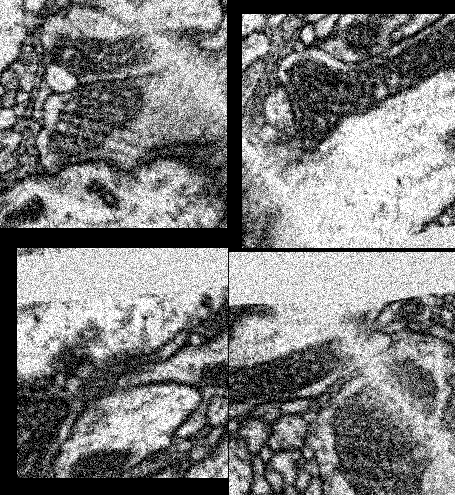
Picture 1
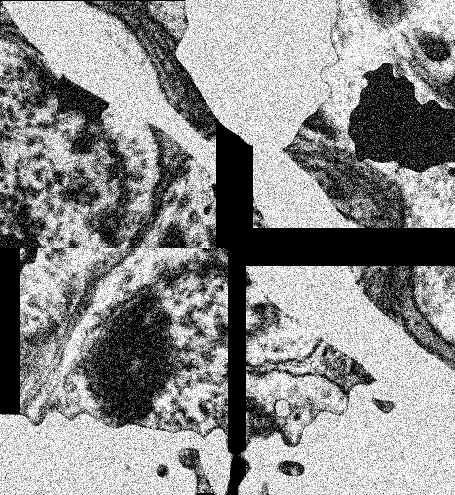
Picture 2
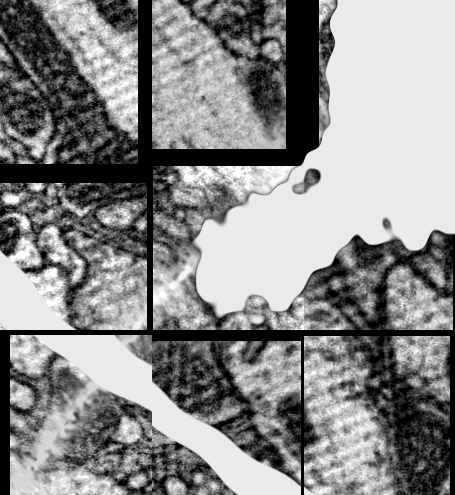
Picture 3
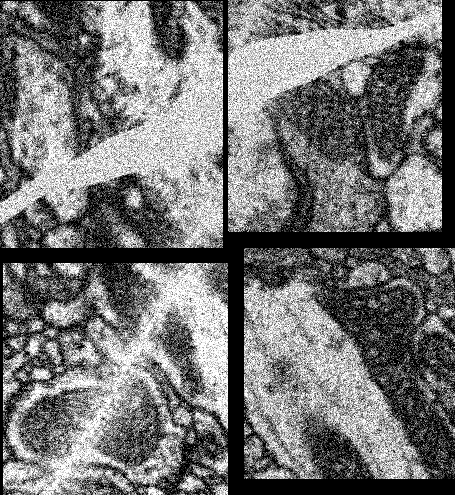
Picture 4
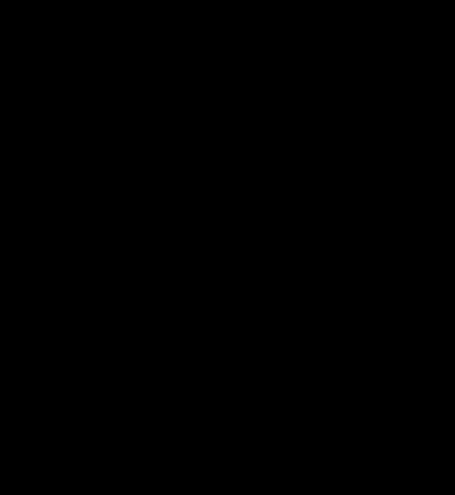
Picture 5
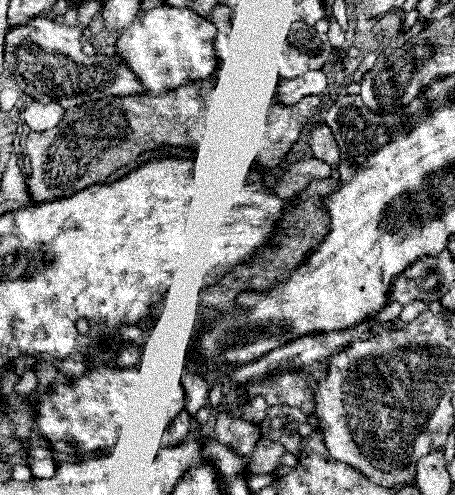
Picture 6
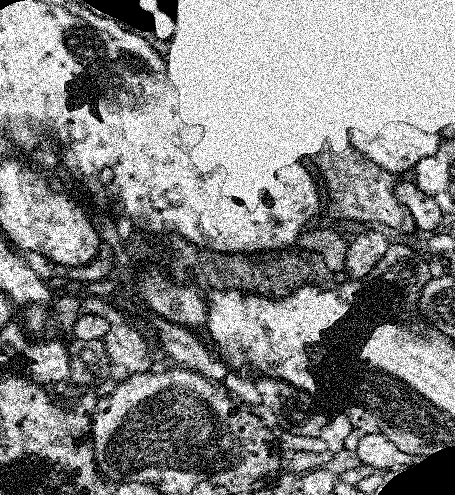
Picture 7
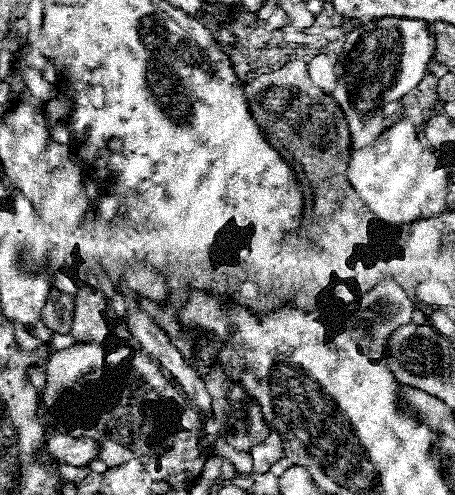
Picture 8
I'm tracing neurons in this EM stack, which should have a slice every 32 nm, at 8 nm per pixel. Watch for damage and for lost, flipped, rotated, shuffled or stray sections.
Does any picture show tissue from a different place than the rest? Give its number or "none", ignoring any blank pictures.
2

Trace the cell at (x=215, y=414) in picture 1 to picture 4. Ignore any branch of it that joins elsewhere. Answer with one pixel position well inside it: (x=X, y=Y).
(x=67, y=243)

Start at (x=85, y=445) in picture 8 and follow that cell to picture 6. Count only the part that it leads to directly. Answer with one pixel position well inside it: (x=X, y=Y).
(x=435, y=484)

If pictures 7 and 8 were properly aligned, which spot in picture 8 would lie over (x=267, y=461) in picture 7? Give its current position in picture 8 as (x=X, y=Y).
(x=194, y=460)

